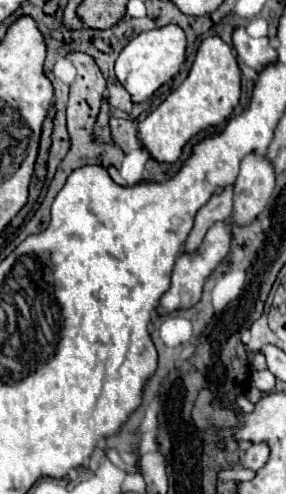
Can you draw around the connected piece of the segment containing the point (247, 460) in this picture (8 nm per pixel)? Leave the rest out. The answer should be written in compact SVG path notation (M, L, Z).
M254 443L242 457L240 457L240 465L242 467L250 467L254 471L258 471L270 455L270 447L266 443Z

